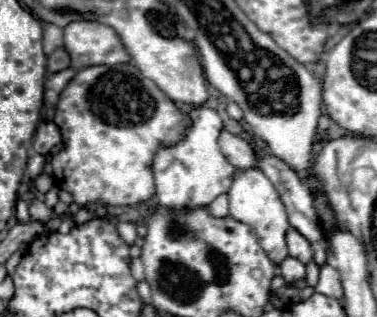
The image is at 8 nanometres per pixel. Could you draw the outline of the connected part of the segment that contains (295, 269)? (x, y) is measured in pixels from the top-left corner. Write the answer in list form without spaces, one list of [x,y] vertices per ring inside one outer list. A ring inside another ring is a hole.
[[[287,256],[279,268],[281,268],[281,276],[285,278],[287,284],[299,284],[307,272],[305,264],[297,262],[297,258],[293,258],[293,256]]]

